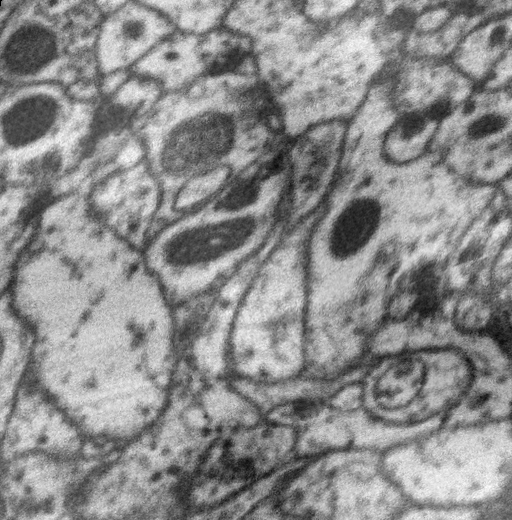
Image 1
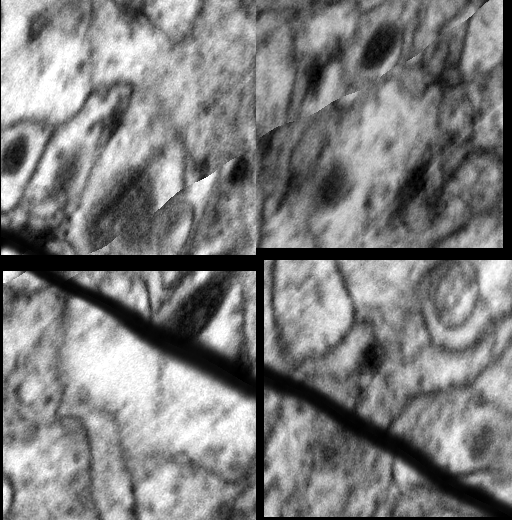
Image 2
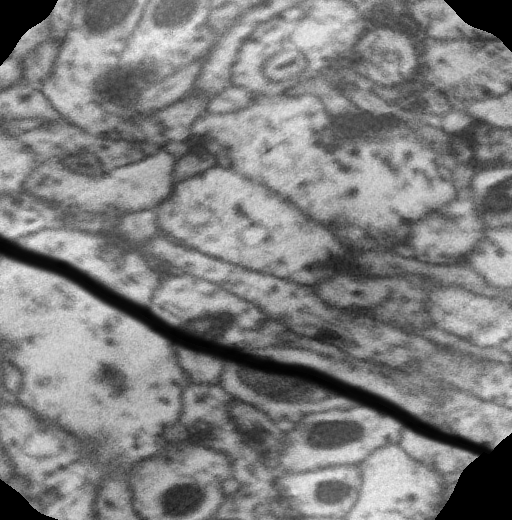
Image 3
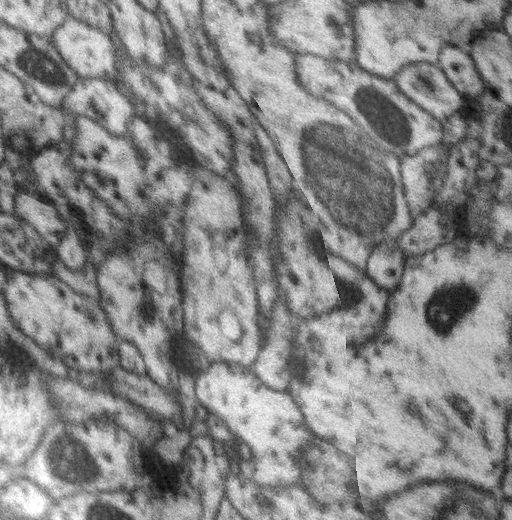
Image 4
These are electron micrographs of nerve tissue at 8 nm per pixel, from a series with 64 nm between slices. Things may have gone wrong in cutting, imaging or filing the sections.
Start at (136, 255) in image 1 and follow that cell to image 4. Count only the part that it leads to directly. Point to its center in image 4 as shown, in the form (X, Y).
(446, 319)

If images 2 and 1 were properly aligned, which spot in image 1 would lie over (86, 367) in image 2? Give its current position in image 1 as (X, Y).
(26, 285)

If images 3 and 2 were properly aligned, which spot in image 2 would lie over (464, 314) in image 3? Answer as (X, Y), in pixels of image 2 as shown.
(270, 62)

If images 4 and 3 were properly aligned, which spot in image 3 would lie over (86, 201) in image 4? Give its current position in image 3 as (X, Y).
(377, 141)

